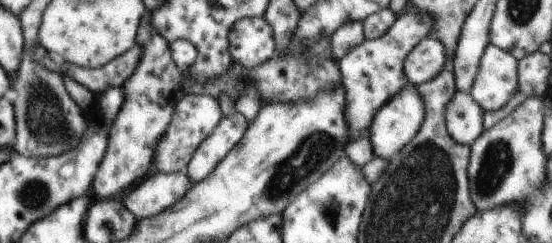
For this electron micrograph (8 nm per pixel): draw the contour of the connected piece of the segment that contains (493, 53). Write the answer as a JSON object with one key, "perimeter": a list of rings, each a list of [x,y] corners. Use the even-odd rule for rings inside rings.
{"perimeter":[[[494,44],[485,48],[469,91],[485,112],[501,110],[517,94],[517,61],[513,54]]]}

